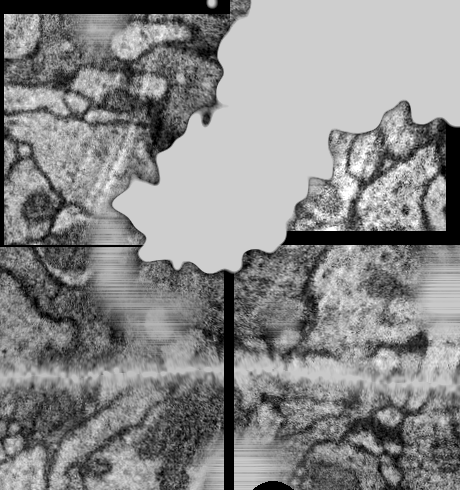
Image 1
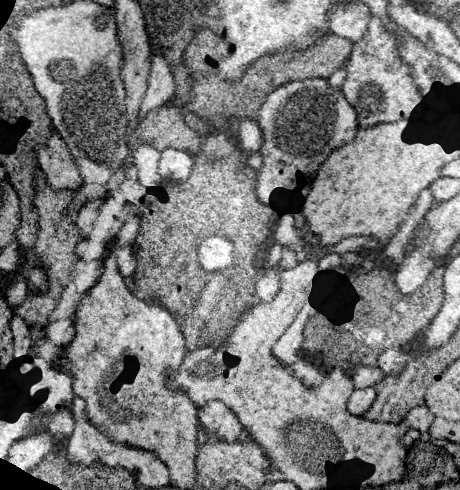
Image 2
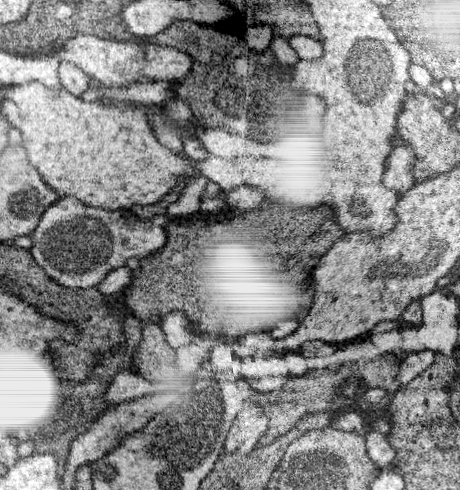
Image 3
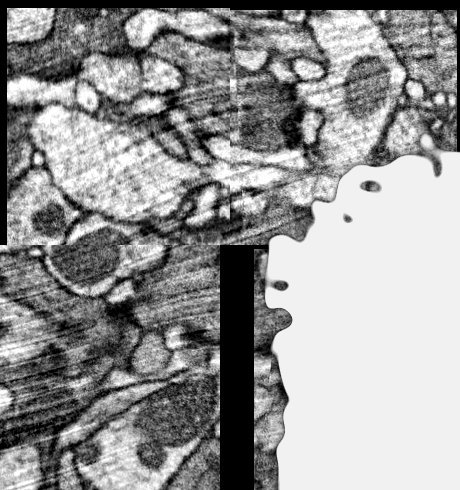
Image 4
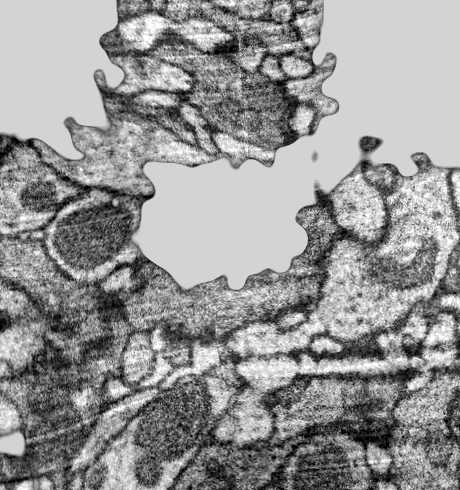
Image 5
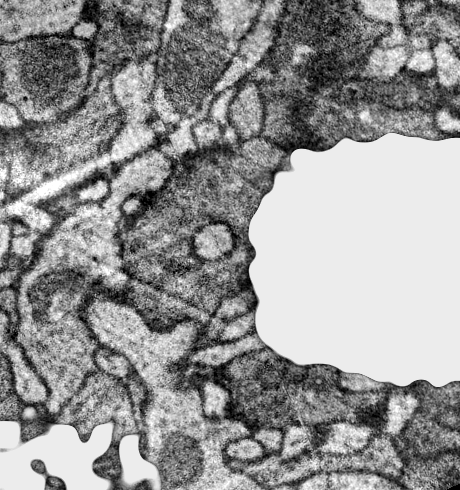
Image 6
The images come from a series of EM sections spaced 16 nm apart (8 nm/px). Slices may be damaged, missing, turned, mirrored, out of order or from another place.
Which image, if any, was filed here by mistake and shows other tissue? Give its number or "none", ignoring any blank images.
none

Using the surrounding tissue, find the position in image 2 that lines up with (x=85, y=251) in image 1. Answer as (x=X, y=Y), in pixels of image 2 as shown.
(x=290, y=128)

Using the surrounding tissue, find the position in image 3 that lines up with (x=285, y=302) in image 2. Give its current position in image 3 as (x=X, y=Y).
(x=253, y=174)

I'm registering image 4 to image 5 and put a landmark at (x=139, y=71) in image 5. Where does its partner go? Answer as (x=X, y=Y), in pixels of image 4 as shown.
(x=138, y=72)

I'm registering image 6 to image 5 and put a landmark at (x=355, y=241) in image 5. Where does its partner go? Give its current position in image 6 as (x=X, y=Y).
(x=111, y=297)

